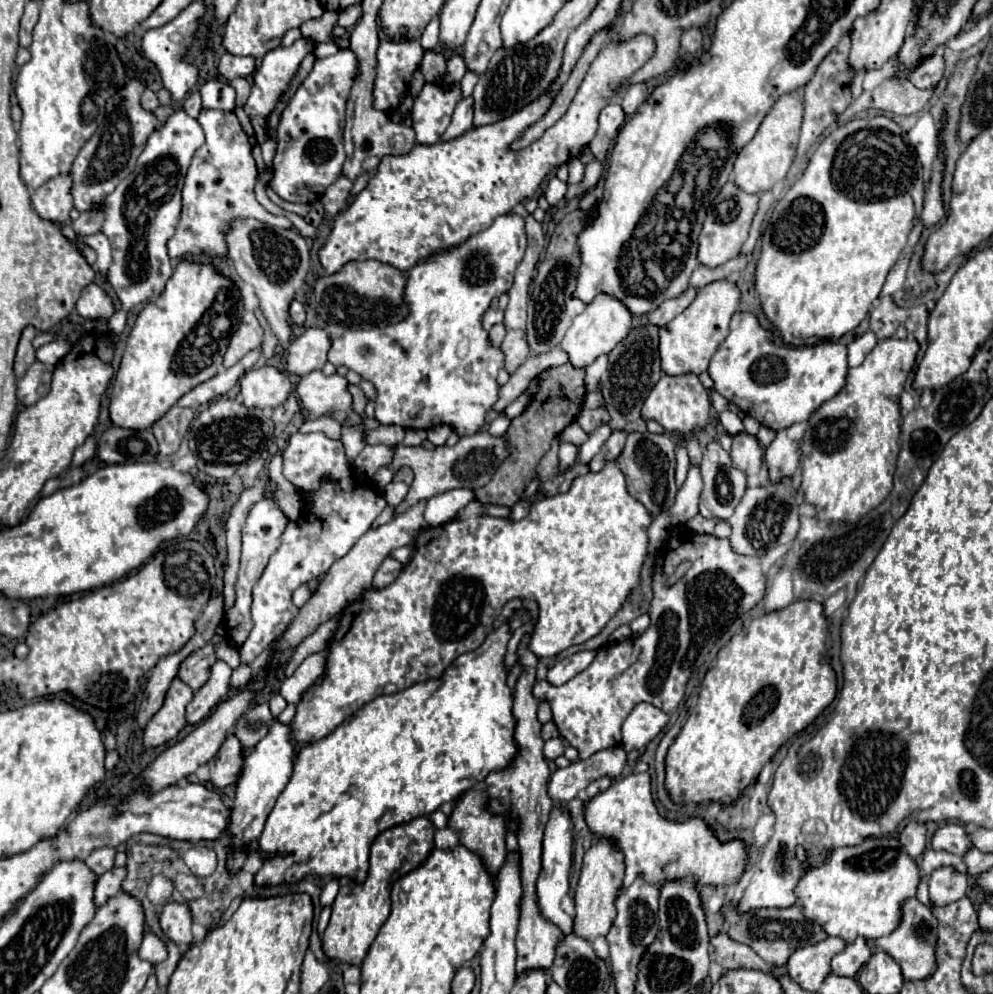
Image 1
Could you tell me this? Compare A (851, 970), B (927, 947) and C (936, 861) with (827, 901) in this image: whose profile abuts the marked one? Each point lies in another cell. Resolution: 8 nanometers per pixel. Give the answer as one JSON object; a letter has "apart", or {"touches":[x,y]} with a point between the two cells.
{"A":{"touches":[858,937]},"B":{"touches":[899,922]},"C":{"touches":[920,868]}}

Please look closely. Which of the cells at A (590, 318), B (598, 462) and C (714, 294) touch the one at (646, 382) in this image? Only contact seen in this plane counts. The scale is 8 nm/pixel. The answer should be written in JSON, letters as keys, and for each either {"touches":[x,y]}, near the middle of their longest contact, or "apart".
{"A":{"touches":[620,341]},"B":{"touches":[619,430]},"C":{"touches":[658,352]}}

